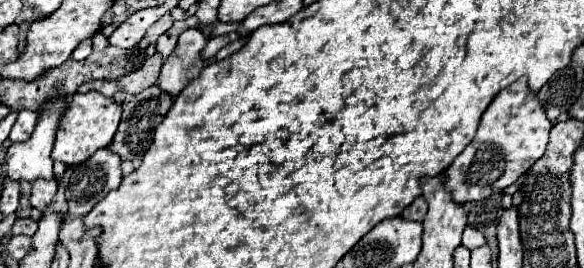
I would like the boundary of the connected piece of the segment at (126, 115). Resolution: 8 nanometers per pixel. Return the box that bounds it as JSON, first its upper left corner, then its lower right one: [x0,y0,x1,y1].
[110,86,172,160]

